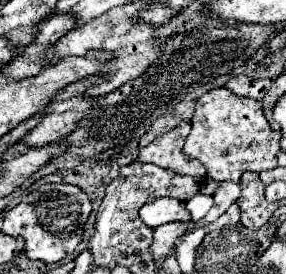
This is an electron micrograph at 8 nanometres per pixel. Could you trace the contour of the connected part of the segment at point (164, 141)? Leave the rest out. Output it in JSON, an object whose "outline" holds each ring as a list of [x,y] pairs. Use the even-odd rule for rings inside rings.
{"outline":[[[180,121],[174,129],[156,137],[150,145],[142,147],[136,161],[154,163],[162,169],[170,169],[178,175],[190,175],[190,177],[196,177],[200,181],[206,179],[204,165],[200,165],[200,161],[196,161],[196,159],[182,155],[182,143],[184,143],[188,133],[190,133],[190,123]]]}

